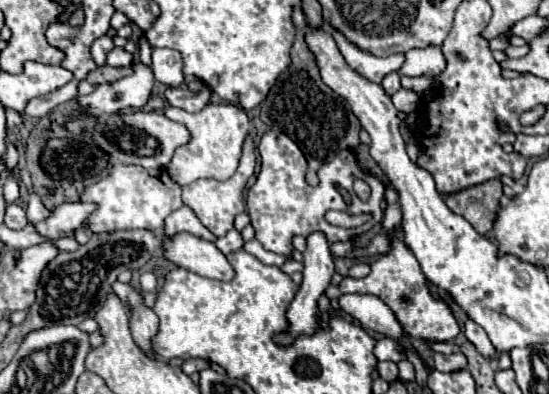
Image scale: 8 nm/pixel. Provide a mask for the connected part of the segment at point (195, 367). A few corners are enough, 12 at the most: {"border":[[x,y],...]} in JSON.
{"border":[[190,358],[182,364],[186,374],[200,372],[210,364],[200,358]]}

